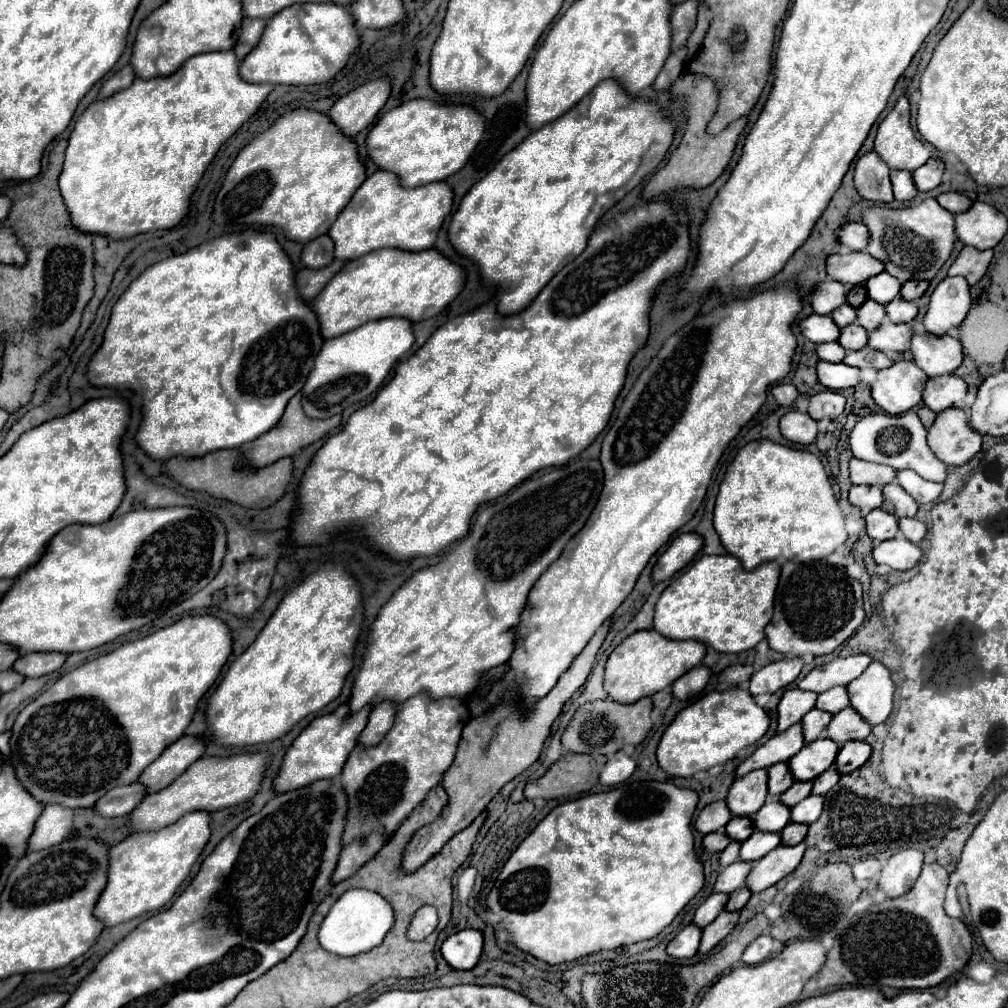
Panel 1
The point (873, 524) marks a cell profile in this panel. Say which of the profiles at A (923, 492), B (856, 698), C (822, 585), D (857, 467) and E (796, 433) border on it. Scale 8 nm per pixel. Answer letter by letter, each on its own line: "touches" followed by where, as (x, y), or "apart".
A: apart
B: apart
C: apart
D: apart
E: apart

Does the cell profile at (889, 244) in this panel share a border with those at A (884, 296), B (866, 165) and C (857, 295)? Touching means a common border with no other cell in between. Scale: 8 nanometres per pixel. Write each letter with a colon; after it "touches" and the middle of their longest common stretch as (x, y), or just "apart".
A: touches (893, 276)
B: touches (880, 203)
C: apart

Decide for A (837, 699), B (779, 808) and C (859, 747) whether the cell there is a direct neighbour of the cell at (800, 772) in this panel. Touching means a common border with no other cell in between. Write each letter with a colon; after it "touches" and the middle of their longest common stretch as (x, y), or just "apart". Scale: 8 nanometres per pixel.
A: apart
B: apart
C: touches (836, 755)

